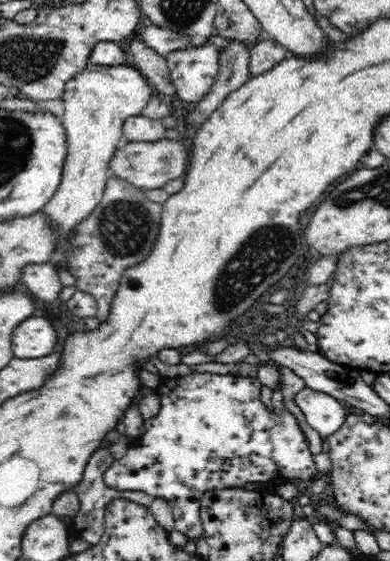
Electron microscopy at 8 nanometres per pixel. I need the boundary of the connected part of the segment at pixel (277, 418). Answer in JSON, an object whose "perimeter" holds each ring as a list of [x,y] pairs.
{"perimeter":[[[193,372],[174,379],[160,377],[160,383],[155,388],[160,400],[160,411],[144,422],[145,434],[134,439],[127,453],[116,459],[103,474],[106,487],[143,492],[166,499],[174,513],[175,529],[195,541],[204,535],[200,503],[207,493],[269,480],[278,483],[292,478],[312,481],[317,477],[318,469],[313,462],[315,455],[309,450],[303,431],[291,413],[277,413],[263,405],[260,399],[261,387],[262,383],[257,377],[249,376]]]}

